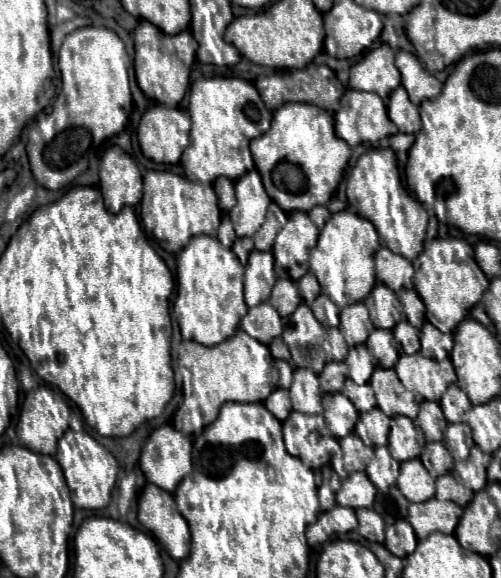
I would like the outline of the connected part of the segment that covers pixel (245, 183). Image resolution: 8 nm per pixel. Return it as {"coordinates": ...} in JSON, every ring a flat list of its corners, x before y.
{"coordinates":[[256,170,246,172,240,180,236,180,236,206,230,212,230,220,234,224,236,236,241,238,247,236,252,238,256,250,256,234,262,230,266,216,268,216,268,204,270,198,264,192,260,174]]}

